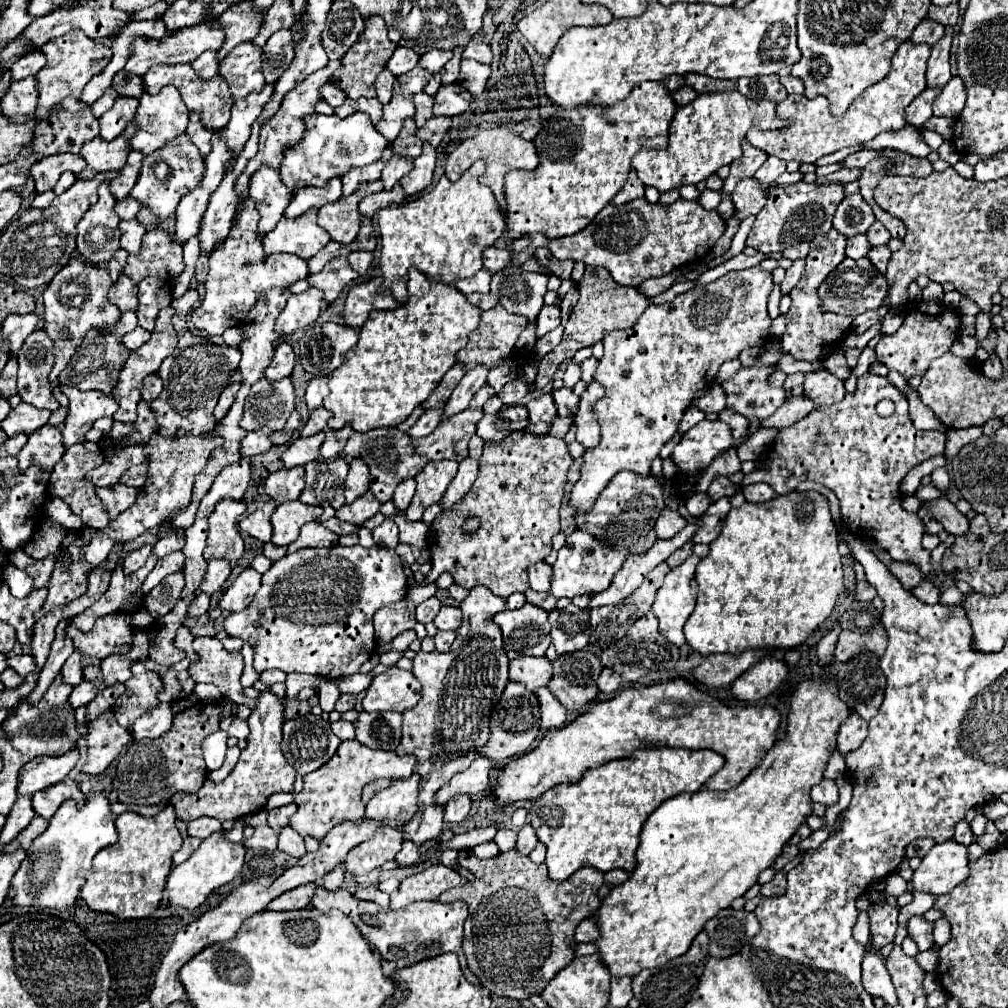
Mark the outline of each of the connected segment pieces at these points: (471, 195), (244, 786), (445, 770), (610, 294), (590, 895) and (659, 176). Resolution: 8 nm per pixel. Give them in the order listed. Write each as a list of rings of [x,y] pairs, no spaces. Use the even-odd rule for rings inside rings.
[[[477,160],[455,184],[449,182],[447,176],[441,176],[435,188],[425,192],[425,196],[399,206],[387,206],[379,212],[383,286],[391,290],[399,304],[409,300],[407,272],[411,266],[423,272],[429,280],[443,284],[469,278],[483,268],[483,250],[493,246],[507,228],[495,196],[487,186],[479,184],[483,172],[485,162]]]
[[[269,690],[261,692],[257,698],[257,708],[249,716],[251,734],[247,738],[247,748],[241,752],[241,758],[235,770],[223,782],[205,782],[197,794],[175,794],[171,804],[177,812],[177,818],[191,822],[199,816],[213,816],[221,822],[239,820],[259,812],[267,798],[275,792],[293,792],[295,768],[285,760],[281,752],[281,726],[283,726],[283,704]]]
[[[475,586],[469,596],[461,602],[463,610],[463,626],[459,628],[459,634],[451,646],[449,652],[417,652],[413,660],[413,674],[419,678],[423,684],[423,698],[413,710],[407,710],[403,714],[403,738],[399,748],[395,750],[397,754],[413,754],[419,764],[415,766],[415,774],[421,776],[419,782],[419,814],[403,826],[403,838],[411,840],[415,846],[421,846],[429,840],[437,840],[443,830],[443,806],[437,804],[435,792],[451,780],[453,774],[465,772],[471,762],[479,756],[479,750],[487,744],[489,740],[489,716],[495,706],[495,702],[501,698],[505,684],[509,682],[509,658],[503,650],[503,638],[499,634],[499,628],[493,622],[493,616],[501,610],[505,610],[505,600],[495,596],[491,590],[485,586]]]
[[[587,266],[581,282],[577,284],[577,288],[579,288],[581,298],[579,298],[577,306],[573,308],[573,312],[569,316],[569,324],[563,330],[565,340],[561,340],[561,344],[555,350],[551,350],[547,356],[543,356],[539,360],[537,380],[533,382],[535,390],[543,390],[553,380],[553,374],[559,368],[559,364],[565,362],[565,360],[571,360],[577,350],[597,344],[599,340],[603,340],[613,330],[631,328],[637,322],[639,314],[651,304],[651,300],[645,298],[637,288],[619,286],[611,278],[611,274],[607,274],[607,270],[603,270],[601,266]]]
[[[509,850],[507,854],[499,854],[495,858],[489,858],[489,860],[479,860],[477,856],[473,854],[459,854],[457,856],[457,864],[459,866],[471,871],[475,875],[473,882],[467,882],[465,886],[461,888],[453,888],[453,890],[447,890],[445,894],[439,896],[439,902],[443,904],[451,904],[451,902],[457,902],[457,900],[463,900],[467,906],[469,906],[469,918],[465,922],[465,938],[463,938],[463,952],[467,956],[467,966],[471,968],[471,972],[479,978],[481,986],[485,986],[491,994],[495,996],[505,996],[505,998],[515,998],[515,1000],[523,1000],[523,998],[531,998],[533,994],[541,994],[549,984],[551,978],[555,978],[555,974],[559,970],[563,970],[567,964],[571,964],[571,960],[575,958],[575,928],[579,926],[581,920],[585,918],[593,918],[601,906],[601,900],[599,900],[599,888],[603,886],[603,872],[599,870],[591,870],[589,866],[583,868],[583,870],[577,870],[567,882],[555,882],[547,876],[547,866],[545,864],[533,864],[529,858],[521,858],[517,854],[517,850]]]
[[[737,90],[697,96],[695,102],[675,112],[669,128],[669,146],[665,150],[635,154],[631,168],[645,186],[653,186],[659,192],[681,188],[685,184],[699,184],[715,174],[721,166],[731,164],[741,156],[741,140],[751,126],[763,130],[783,128],[783,124],[777,124],[779,118],[775,114],[775,106],[775,102],[755,102],[743,98],[743,94]]]

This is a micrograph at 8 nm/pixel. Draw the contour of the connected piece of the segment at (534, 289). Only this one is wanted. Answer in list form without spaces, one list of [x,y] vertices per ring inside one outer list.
[[[505,268],[491,280],[491,292],[497,292],[499,304],[511,312],[527,316],[529,322],[537,320],[547,292],[547,274],[525,272],[523,268]]]

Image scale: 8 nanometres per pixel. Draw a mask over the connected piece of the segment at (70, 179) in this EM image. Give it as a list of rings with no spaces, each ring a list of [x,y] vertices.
[[[63,172],[61,178],[59,178],[59,182],[55,184],[53,192],[55,192],[55,194],[63,194],[65,190],[69,190],[69,188],[73,186],[73,182],[75,182],[75,174],[71,174],[71,172]]]

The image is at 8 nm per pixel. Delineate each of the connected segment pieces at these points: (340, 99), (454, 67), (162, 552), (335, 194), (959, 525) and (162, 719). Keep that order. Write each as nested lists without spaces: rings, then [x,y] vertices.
[[[325,84],[323,88],[321,88],[321,96],[323,96],[323,100],[327,102],[327,104],[331,104],[331,106],[341,106],[343,102],[345,102],[345,94],[343,94],[343,90],[339,90],[337,86],[331,86],[331,84]]]
[[[461,48],[453,50],[453,58],[445,64],[443,84],[455,84],[459,78],[459,64],[461,64]]]
[[[169,534],[169,536],[163,536],[157,540],[157,544],[153,546],[153,552],[163,558],[171,552],[177,552],[177,550],[183,550],[185,546],[185,534]]]
[[[331,178],[331,182],[327,182],[327,186],[323,188],[299,188],[291,206],[285,210],[287,218],[295,218],[305,214],[307,210],[315,208],[319,210],[325,204],[337,202],[343,194],[343,182],[341,178]]]
[[[945,496],[925,502],[925,506],[933,512],[933,516],[943,524],[943,528],[953,536],[965,536],[969,532],[969,520],[961,514],[955,504],[951,504]]]
[[[159,704],[157,708],[149,710],[143,714],[135,724],[133,724],[133,738],[143,740],[143,738],[159,738],[171,728],[173,712],[169,704]]]

